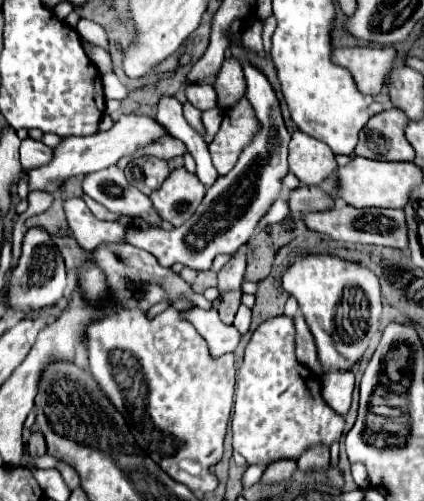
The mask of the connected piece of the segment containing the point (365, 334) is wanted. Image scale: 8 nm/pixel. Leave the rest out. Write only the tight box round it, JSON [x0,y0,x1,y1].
[283,255,381,373]

